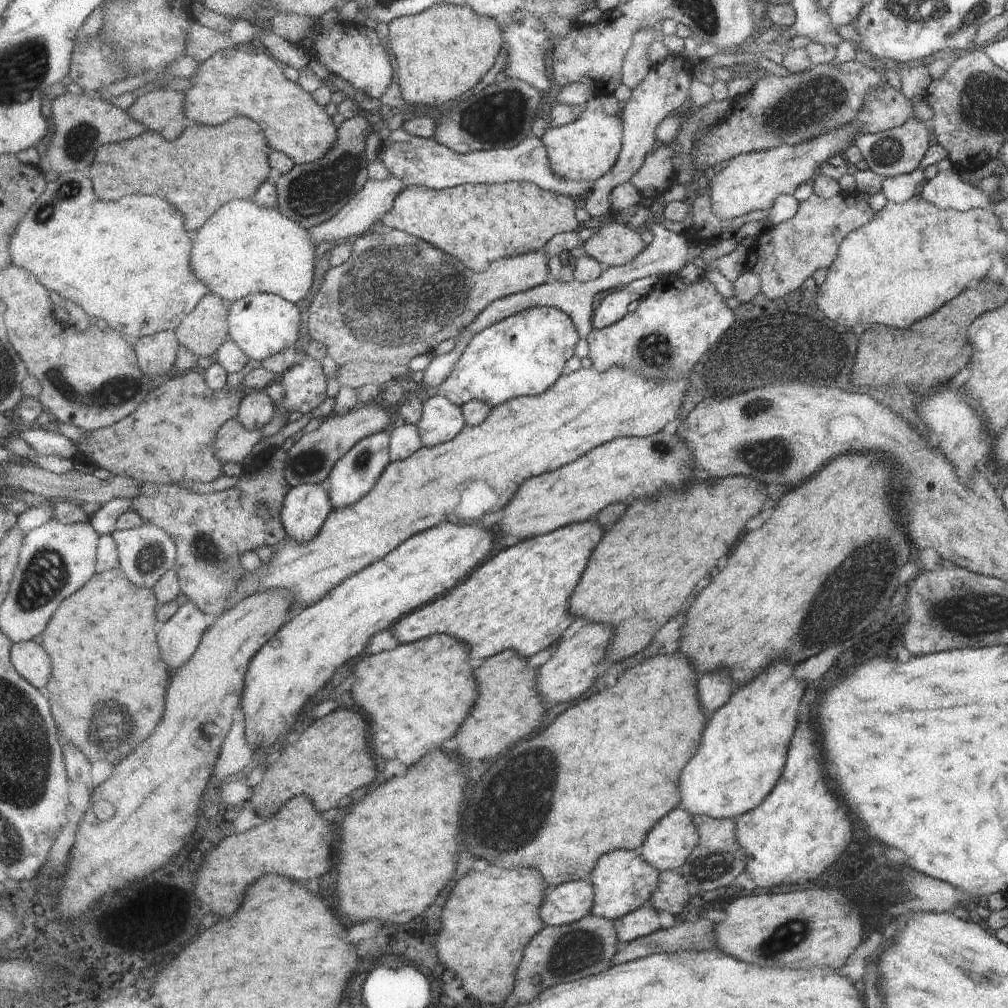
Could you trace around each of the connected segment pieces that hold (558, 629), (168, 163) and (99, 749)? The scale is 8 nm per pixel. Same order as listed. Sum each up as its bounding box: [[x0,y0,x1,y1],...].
[[391,519,603,663],[89,116,271,230],[42,569,169,763]]

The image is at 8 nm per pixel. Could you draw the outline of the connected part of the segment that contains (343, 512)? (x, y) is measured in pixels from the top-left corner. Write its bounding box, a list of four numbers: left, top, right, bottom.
[205,366,689,625]

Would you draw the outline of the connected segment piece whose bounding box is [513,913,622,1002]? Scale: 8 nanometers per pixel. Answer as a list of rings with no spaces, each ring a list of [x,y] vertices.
[[[592,913],[574,924],[547,925],[525,948],[513,993],[519,1002],[535,1002],[545,990],[560,983],[606,972],[621,946],[614,922]]]

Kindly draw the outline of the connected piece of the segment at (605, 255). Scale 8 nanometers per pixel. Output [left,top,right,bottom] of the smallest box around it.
[583,217,649,267]

